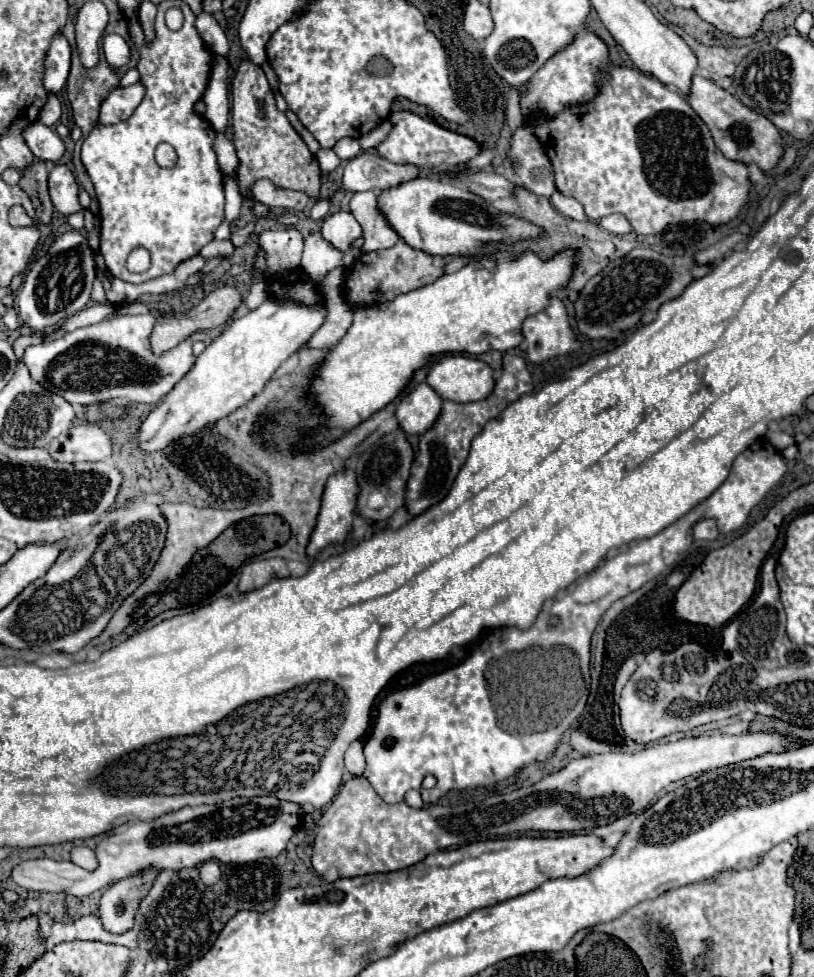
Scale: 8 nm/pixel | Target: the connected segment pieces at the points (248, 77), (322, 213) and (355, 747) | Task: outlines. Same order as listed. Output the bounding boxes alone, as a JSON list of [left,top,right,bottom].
[[231,60,321,198],[309,198,331,220],[345,740,365,776]]

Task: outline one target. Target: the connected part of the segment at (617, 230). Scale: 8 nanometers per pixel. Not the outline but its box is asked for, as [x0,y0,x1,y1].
[599,214,633,236]

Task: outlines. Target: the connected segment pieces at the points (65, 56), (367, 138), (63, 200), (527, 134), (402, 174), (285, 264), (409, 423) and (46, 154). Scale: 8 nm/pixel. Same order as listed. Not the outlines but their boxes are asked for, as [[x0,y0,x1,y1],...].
[[43,34,71,94],[359,120,393,150],[49,164,81,216],[509,120,557,198],[339,152,421,192],[257,228,303,276],[395,384,441,436],[25,122,65,162]]

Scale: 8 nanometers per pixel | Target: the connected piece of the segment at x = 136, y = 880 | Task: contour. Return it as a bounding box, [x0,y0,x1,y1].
[99,870,157,934]

